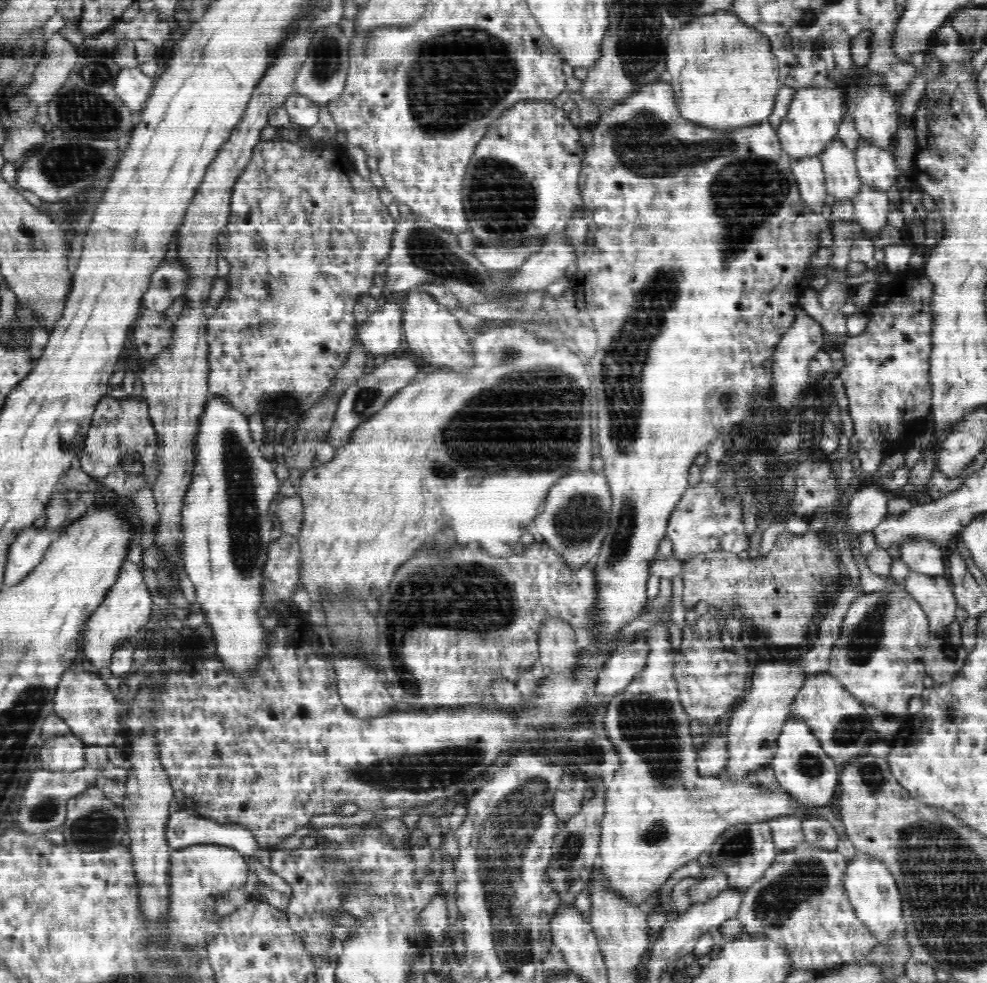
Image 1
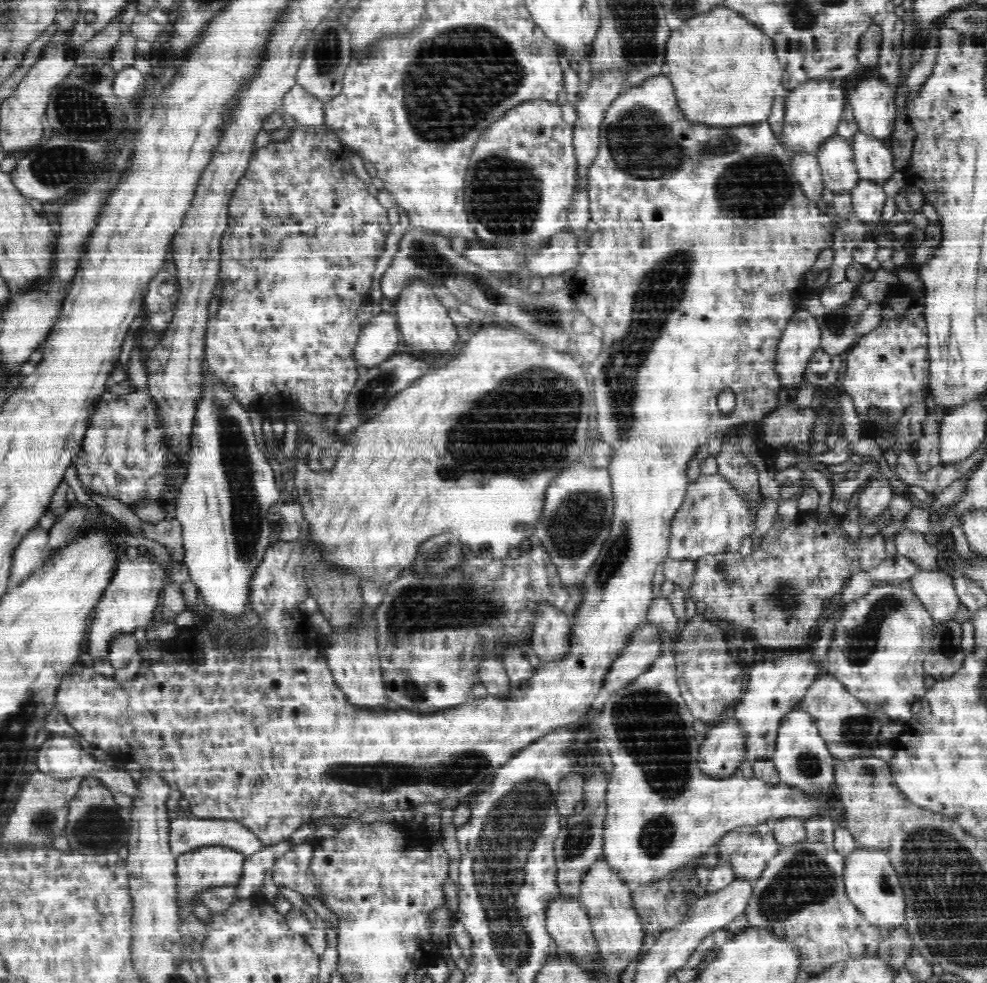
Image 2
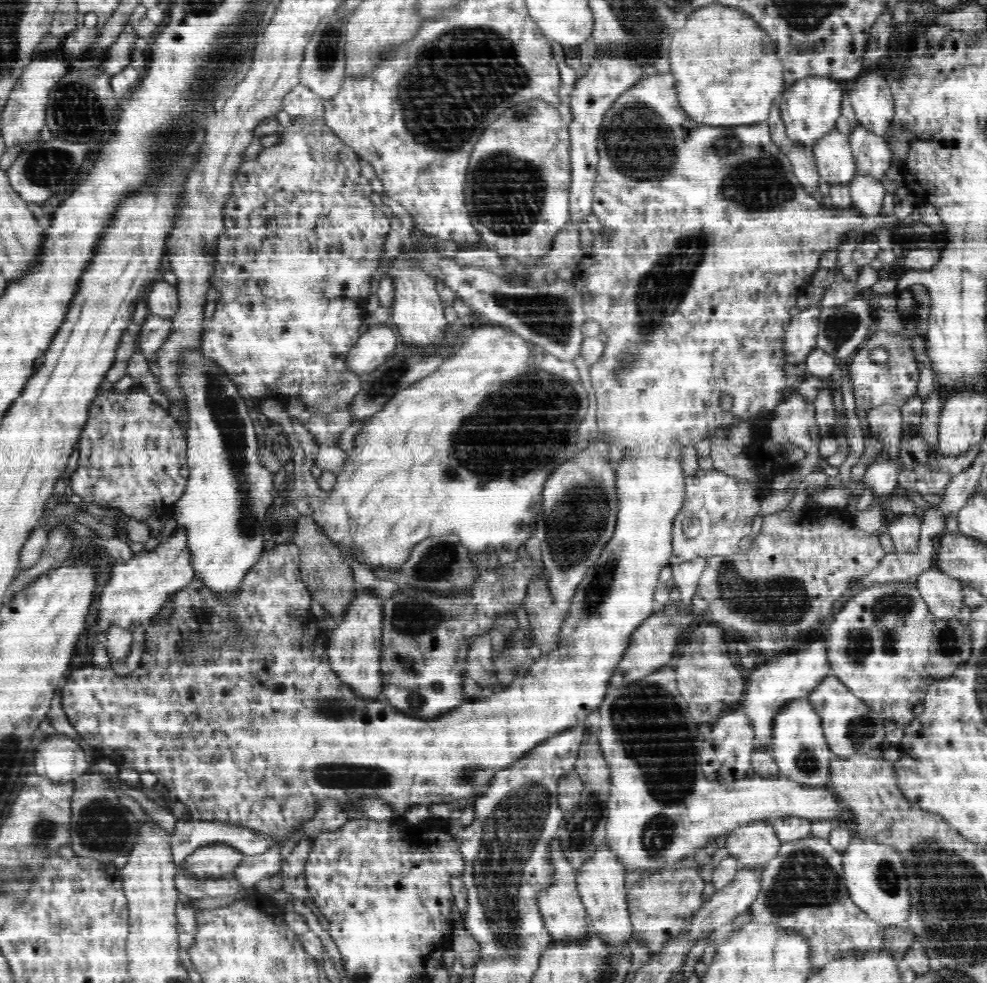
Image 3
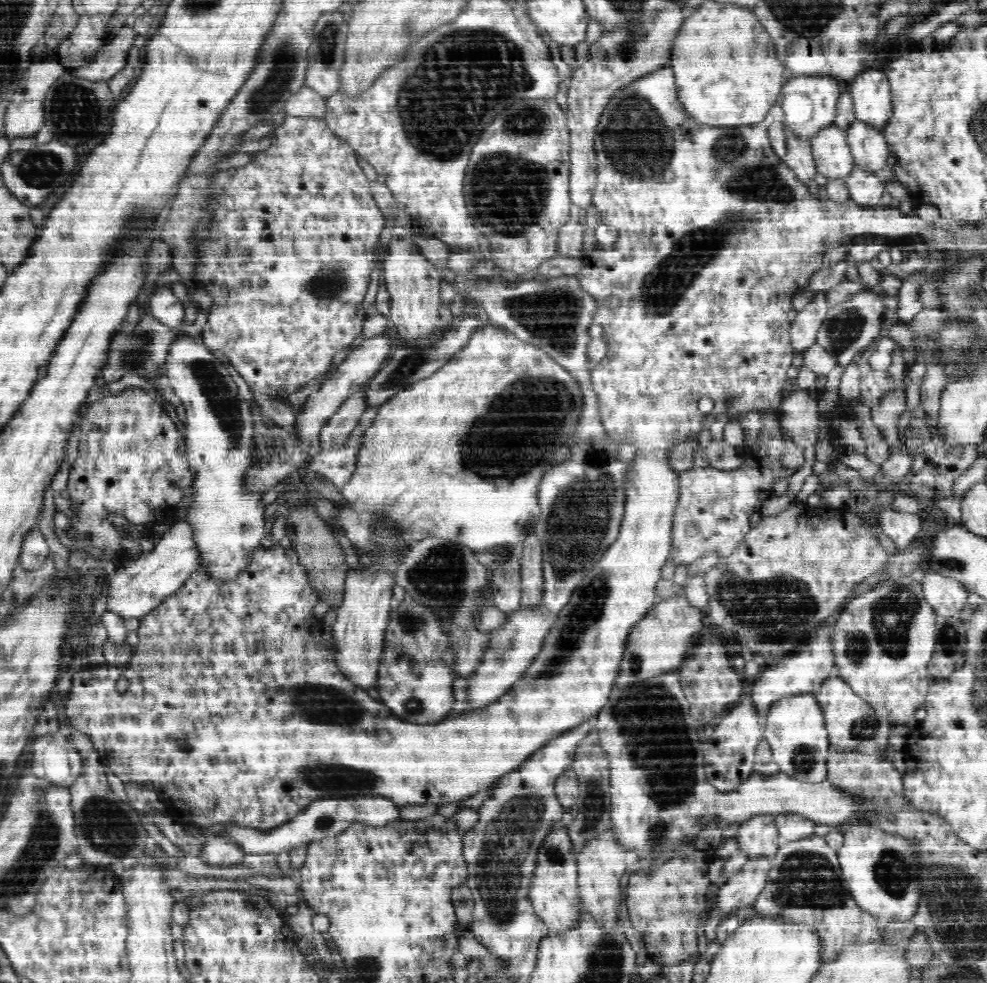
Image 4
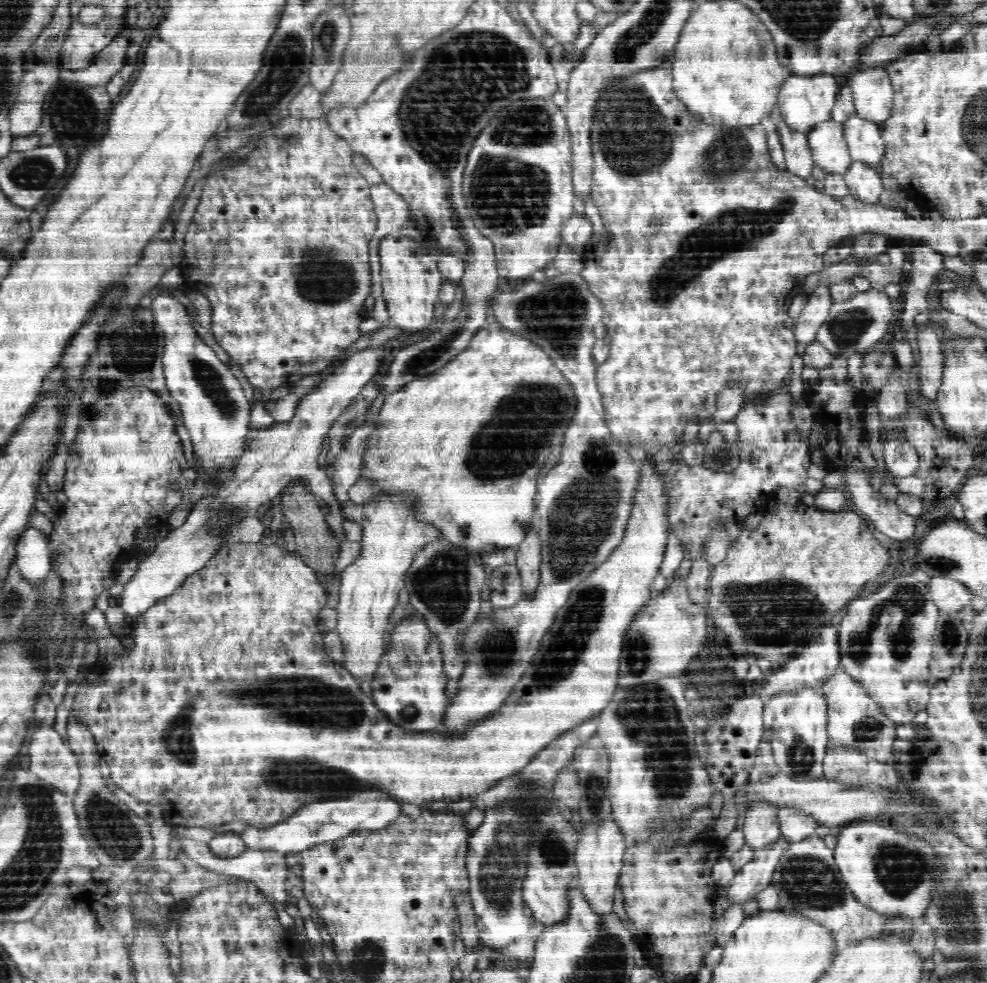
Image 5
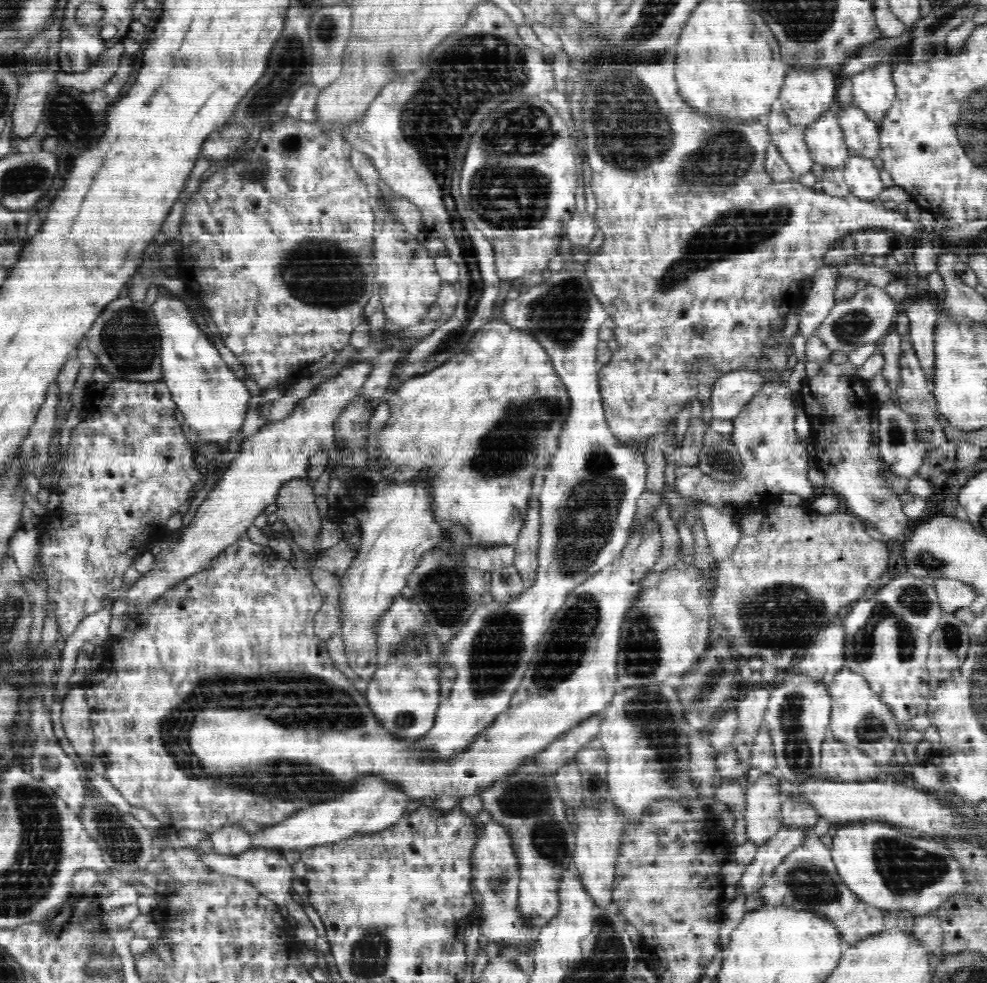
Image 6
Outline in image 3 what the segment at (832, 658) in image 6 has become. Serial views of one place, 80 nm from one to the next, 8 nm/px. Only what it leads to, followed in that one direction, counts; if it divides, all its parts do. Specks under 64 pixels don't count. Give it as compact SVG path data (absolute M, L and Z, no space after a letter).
M824 638L814 640L806 650L800 650L796 654L784 654L776 662L756 668L752 672L752 676L748 678L746 702L742 706L744 706L744 712L748 714L748 718L752 720L758 744L770 744L774 716L784 708L786 702L792 702L796 698L806 698L814 690L814 684L818 685L818 680L824 680L826 676L831 675L830 664L826 660L827 652L824 640Z

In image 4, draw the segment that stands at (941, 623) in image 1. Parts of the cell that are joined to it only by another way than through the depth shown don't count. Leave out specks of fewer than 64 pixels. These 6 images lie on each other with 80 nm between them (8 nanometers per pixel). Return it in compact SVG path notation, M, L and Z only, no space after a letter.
M925 572L922 590L936 616L958 616L968 605L969 590L955 579L948 579L937 572Z

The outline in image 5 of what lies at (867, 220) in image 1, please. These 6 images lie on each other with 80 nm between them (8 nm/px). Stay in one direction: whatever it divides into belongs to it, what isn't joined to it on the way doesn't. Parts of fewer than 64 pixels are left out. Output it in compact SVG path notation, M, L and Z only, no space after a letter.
M853 161L849 170L844 174L850 195L856 197L858 201L868 204L878 203L880 194L885 190L880 177L876 168L858 161Z

